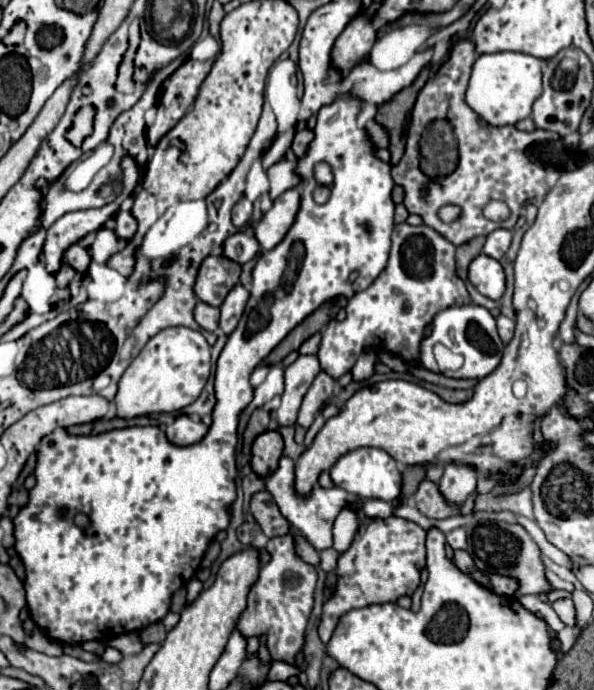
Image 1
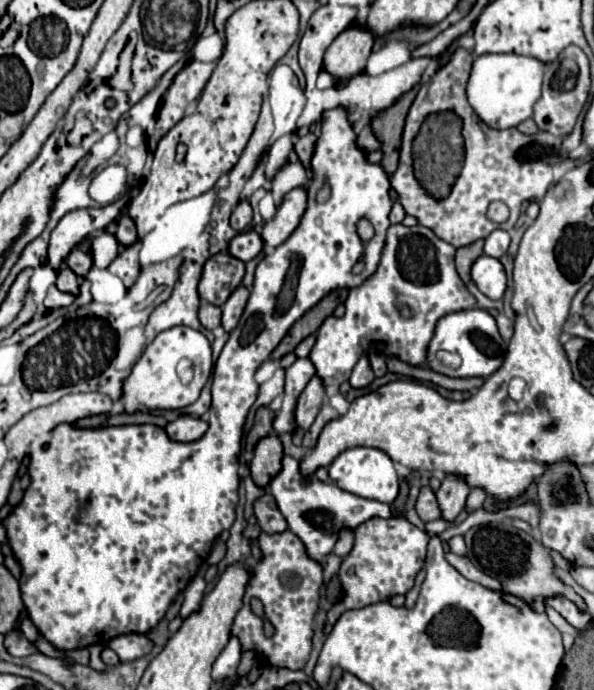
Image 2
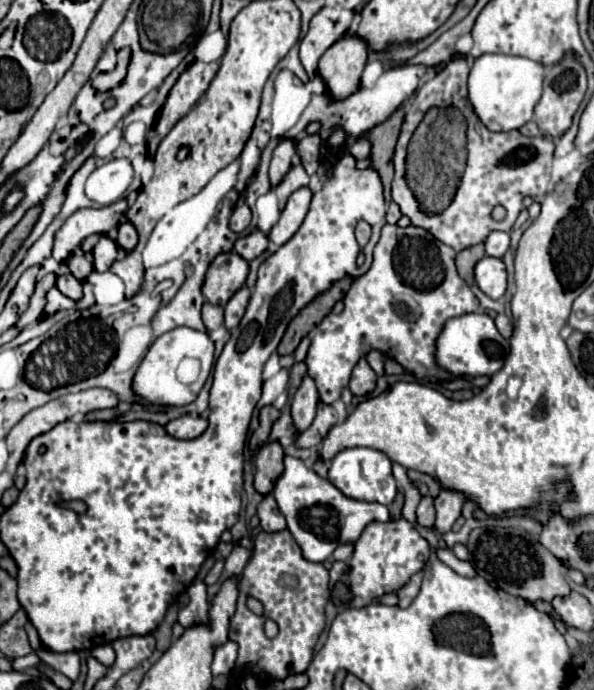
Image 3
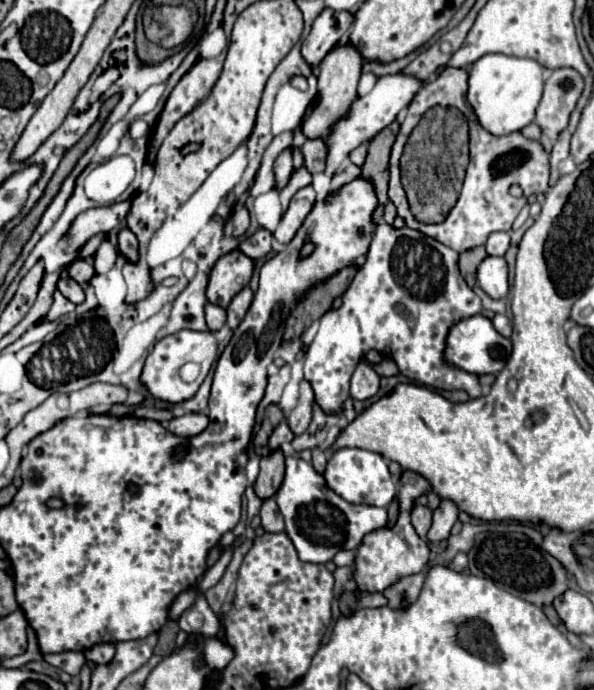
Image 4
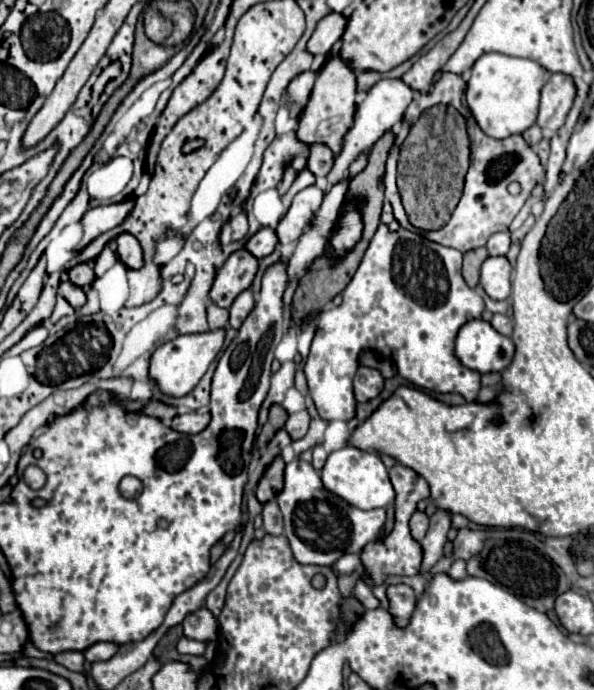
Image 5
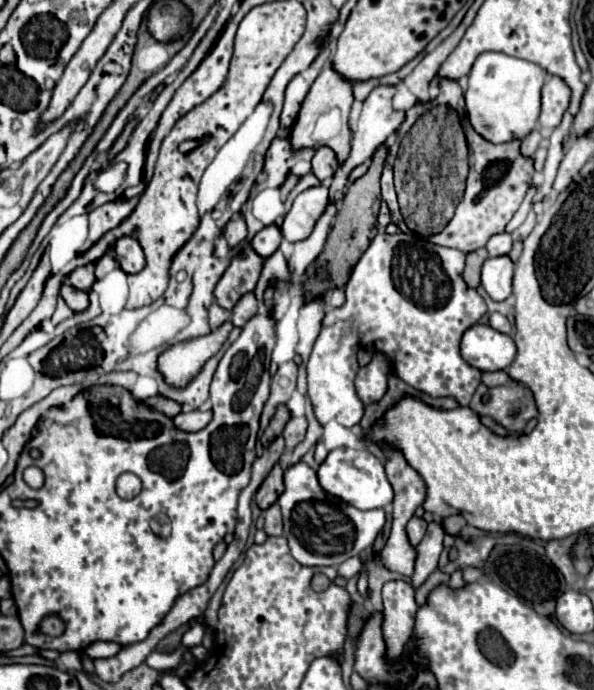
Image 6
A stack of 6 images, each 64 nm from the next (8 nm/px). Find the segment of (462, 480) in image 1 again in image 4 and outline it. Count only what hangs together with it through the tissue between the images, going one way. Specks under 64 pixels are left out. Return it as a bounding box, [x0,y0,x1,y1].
[426,500,458,542]

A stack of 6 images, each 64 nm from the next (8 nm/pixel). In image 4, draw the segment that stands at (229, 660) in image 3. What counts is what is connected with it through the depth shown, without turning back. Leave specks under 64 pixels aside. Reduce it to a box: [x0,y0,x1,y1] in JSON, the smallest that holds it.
[202,638,234,670]

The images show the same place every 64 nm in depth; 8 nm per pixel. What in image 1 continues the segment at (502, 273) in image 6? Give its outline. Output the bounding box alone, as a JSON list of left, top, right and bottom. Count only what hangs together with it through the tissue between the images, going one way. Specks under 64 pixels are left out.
[468,254,506,300]

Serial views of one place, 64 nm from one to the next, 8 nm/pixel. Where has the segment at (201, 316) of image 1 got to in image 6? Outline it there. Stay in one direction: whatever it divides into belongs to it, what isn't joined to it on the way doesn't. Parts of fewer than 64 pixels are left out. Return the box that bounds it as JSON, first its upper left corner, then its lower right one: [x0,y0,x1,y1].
[210,302,230,330]

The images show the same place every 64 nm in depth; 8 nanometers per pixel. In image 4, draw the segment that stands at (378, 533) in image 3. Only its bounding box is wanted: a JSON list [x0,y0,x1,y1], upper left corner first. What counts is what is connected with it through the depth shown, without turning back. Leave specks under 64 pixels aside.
[354,470,430,592]

